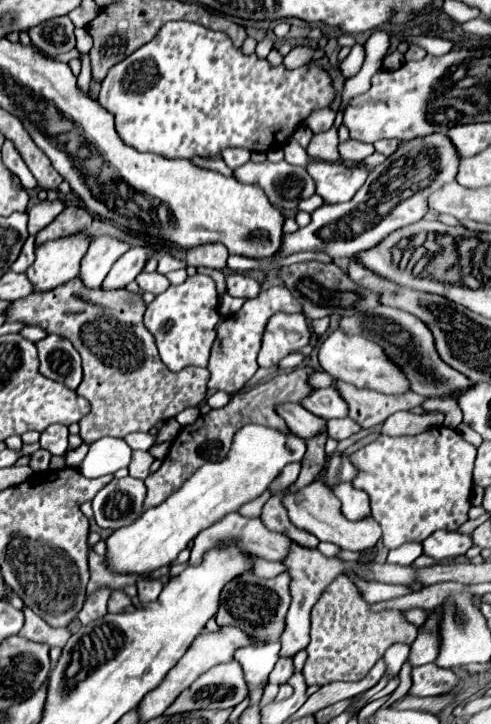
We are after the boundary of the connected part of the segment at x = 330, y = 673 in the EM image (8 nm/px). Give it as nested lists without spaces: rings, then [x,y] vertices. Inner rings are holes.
[[[338,575],[320,595],[312,607],[310,617],[310,645],[306,647],[308,659],[304,663],[306,685],[328,685],[334,681],[360,681],[394,643],[408,643],[416,639],[418,631],[404,621],[400,611],[372,613],[370,605],[360,597],[358,589],[348,577]]]

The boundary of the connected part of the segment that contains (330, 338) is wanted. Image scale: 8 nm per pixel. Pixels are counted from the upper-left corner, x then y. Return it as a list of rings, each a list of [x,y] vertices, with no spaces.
[[[340,327],[324,337],[318,349],[318,363],[328,375],[332,375],[334,379],[346,381],[354,387],[366,387],[366,389],[374,389],[374,391],[390,393],[390,395],[392,393],[400,395],[408,391],[408,379],[394,363],[388,361],[388,357],[376,343],[368,341],[362,335],[348,335]]]

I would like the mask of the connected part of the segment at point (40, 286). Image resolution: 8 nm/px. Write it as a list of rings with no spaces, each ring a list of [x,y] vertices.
[[[70,235],[68,239],[54,239],[36,247],[36,261],[26,275],[36,291],[50,291],[74,279],[80,271],[80,261],[88,251],[92,239],[88,235]]]

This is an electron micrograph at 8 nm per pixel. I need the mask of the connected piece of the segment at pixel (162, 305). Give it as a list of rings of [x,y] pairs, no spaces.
[[[196,273],[188,277],[182,285],[170,285],[160,293],[144,313],[144,325],[156,339],[162,363],[170,371],[180,371],[188,365],[206,367],[210,357],[210,347],[216,339],[214,327],[220,321],[218,313],[218,293],[210,277]]]

